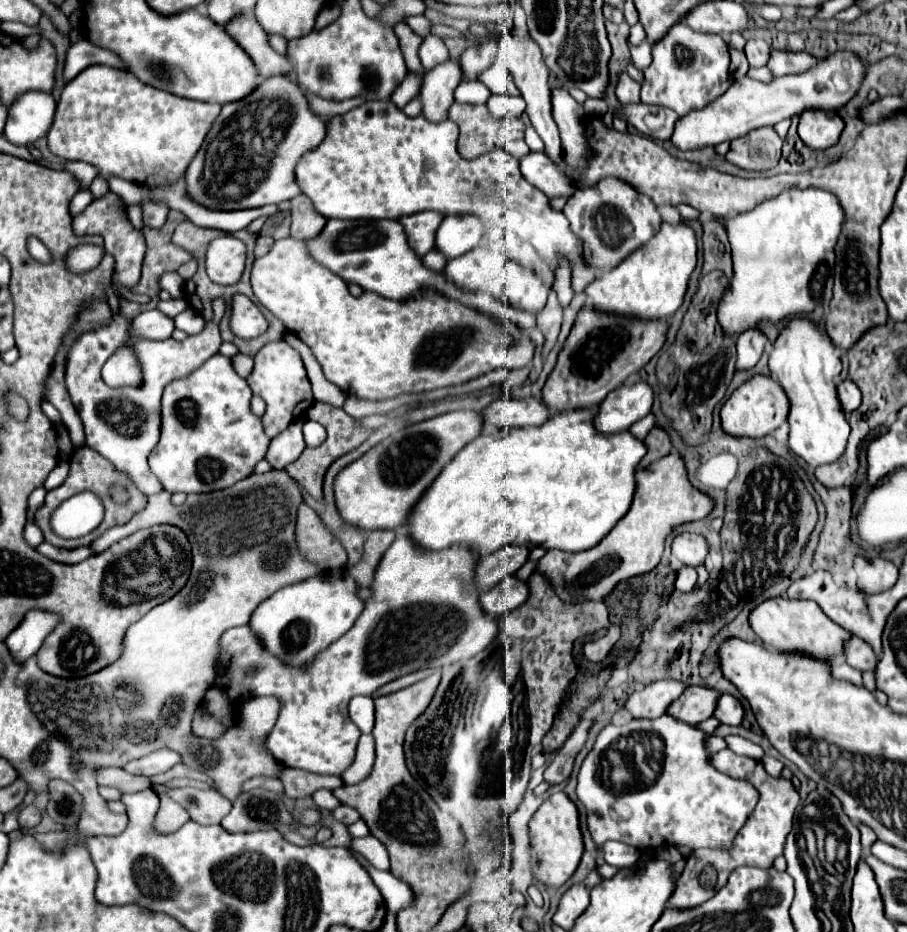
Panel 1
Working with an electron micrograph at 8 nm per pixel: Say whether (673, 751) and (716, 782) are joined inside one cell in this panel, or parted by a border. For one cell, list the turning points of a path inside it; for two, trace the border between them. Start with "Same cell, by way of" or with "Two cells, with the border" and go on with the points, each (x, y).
Same cell, by way of (696, 755)

